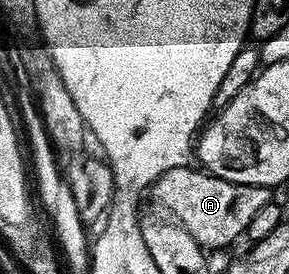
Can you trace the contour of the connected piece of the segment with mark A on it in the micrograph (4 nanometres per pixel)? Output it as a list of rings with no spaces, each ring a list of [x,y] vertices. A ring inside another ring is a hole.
[[[191,164],[181,168],[169,168],[169,172],[165,172],[155,181],[149,194],[207,252],[219,250],[222,246],[237,241],[239,237],[242,239],[253,216],[257,216],[257,212],[261,212],[261,208],[265,208],[265,204],[273,200],[272,187],[233,184]]]

